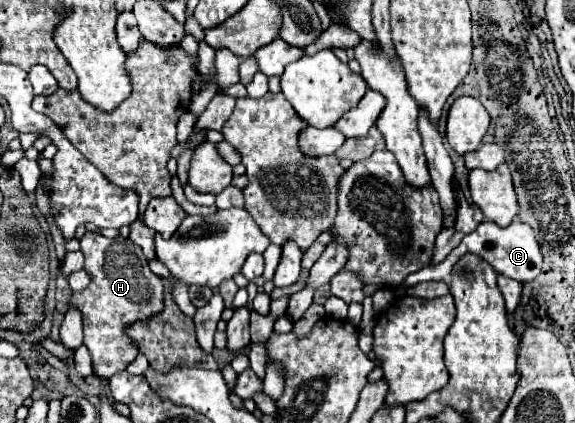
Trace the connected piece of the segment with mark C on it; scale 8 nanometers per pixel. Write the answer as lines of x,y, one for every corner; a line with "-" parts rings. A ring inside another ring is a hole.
481,221
481,223
477,225
477,229
475,229
473,233
469,233
469,235
465,235
463,241
459,243
459,247
453,249
441,263
429,265
429,267
425,267
425,269
409,275
409,277
405,279
405,283
401,283
399,289
409,289
409,287
413,287
413,285
417,285
417,283
421,283
421,281
433,281
433,279
443,279
443,281
445,281
445,277
451,273
453,263
457,263
457,259
459,259
461,255
465,255
465,253
475,253
475,255
479,255
479,257
485,259
495,271
499,271
499,273
503,273
505,277
511,277
511,279
515,279
515,281
521,281
521,283
535,279
535,277
539,275
539,271
541,271
541,261
543,261
541,251
539,251
539,243
537,243
537,239
535,239
535,233
533,233
533,229
531,229
527,223
513,221
513,223
507,225
507,227
499,227
497,223

